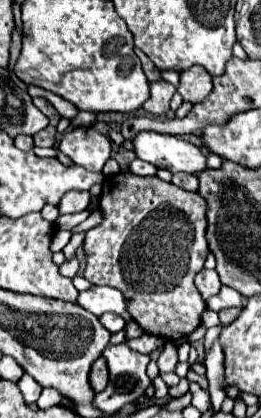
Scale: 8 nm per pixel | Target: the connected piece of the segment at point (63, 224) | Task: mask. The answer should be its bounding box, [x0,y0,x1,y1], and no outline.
[55,210,89,230]

